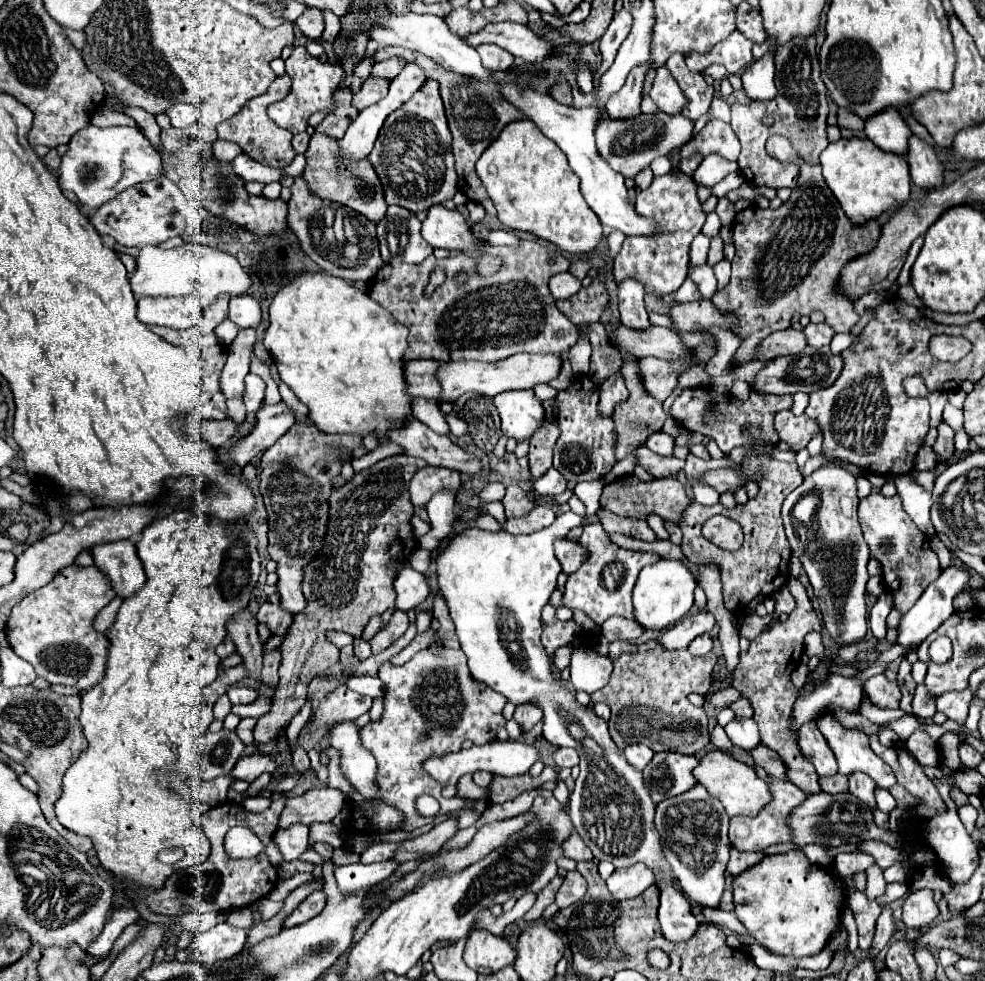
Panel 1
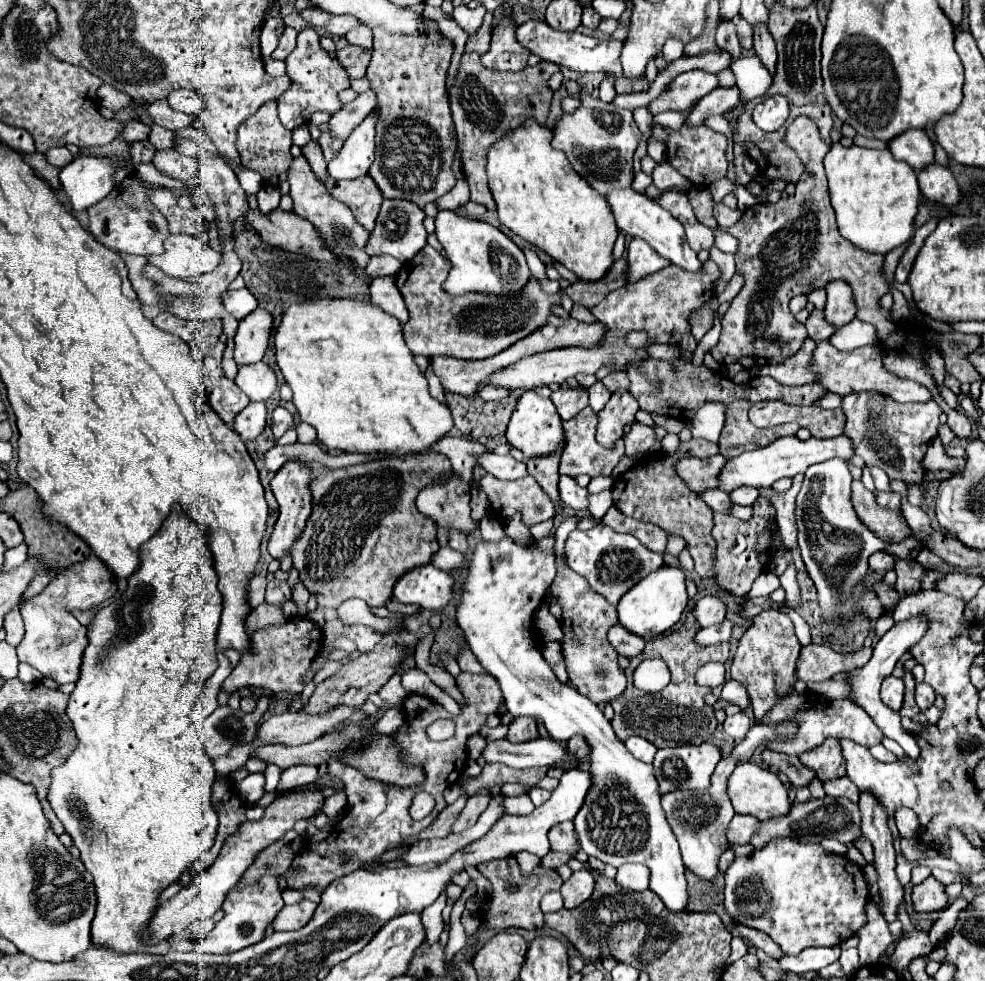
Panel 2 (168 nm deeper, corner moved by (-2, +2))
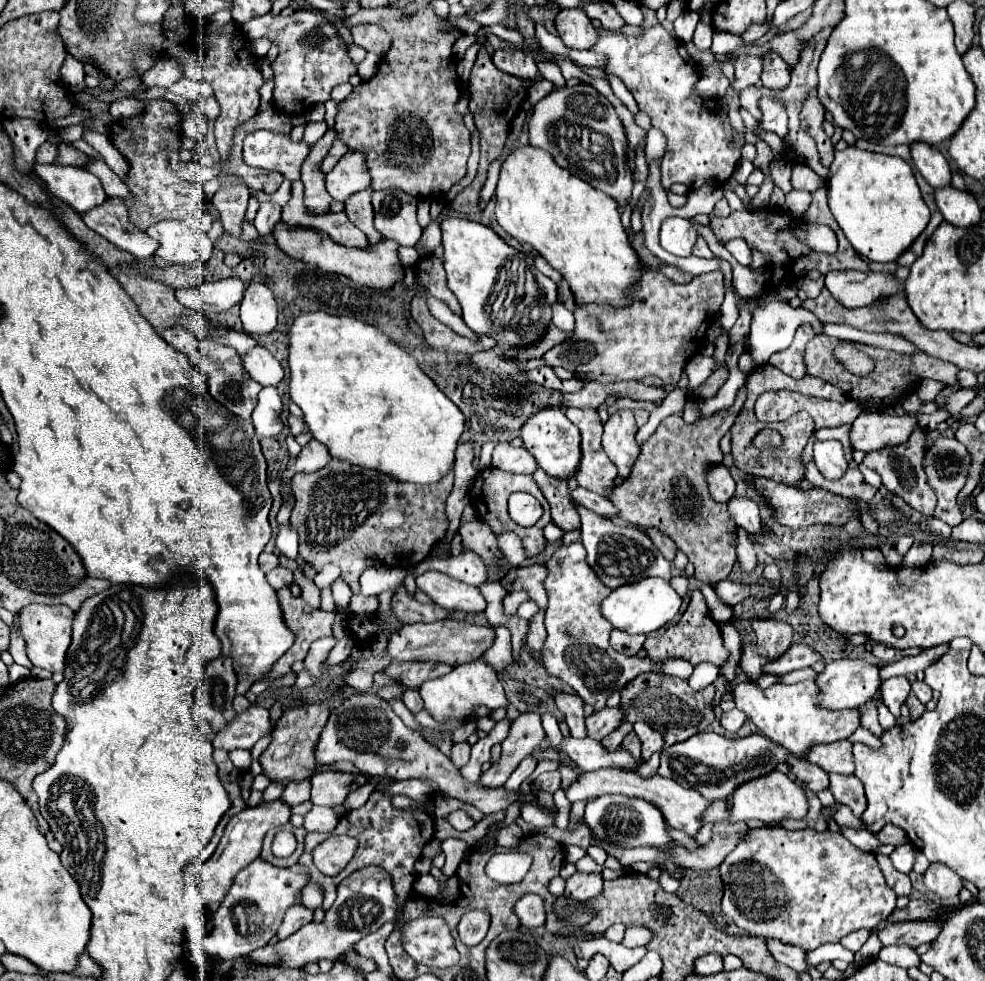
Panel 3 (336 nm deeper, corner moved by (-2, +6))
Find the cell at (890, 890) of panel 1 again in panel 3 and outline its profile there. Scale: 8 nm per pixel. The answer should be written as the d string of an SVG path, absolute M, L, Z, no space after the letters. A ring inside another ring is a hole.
M908 842L904 846L898 846L894 848L894 852L890 854L890 860L894 864L894 868L898 872L904 872L904 874L910 874L912 872L912 866L914 866L914 858L916 858L918 850Z

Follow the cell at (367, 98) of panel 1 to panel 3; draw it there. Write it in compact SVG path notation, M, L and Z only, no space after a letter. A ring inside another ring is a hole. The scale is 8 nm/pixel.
M328 128L328 132L312 146L306 162L302 164L302 182L304 182L304 204L308 210L316 214L324 214L330 208L332 198L326 192L324 178L326 174L320 172L320 162L328 154L332 142L336 140L336 128Z

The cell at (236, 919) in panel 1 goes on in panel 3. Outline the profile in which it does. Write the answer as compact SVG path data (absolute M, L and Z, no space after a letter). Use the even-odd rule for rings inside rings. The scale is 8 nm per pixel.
M272 800L272 802L262 802L254 808L248 806L230 818L230 824L224 830L224 836L222 836L216 852L210 856L210 860L204 862L204 866L200 870L200 876L198 876L200 880L194 880L194 884L198 886L198 890L202 894L204 904L206 906L210 904L209 910L211 912L217 911L219 906L212 906L212 904L220 904L220 900L224 898L224 894L228 892L228 888L232 884L232 878L240 872L240 868L248 866L252 860L256 860L260 856L266 832L272 828L280 828L280 826L288 824L290 814L292 814L290 810L292 808L284 800Z

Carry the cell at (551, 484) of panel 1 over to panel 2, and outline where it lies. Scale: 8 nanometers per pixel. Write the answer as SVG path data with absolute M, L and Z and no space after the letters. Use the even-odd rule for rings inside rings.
M560 476L560 498L574 510L588 510L588 490L580 488L574 478Z

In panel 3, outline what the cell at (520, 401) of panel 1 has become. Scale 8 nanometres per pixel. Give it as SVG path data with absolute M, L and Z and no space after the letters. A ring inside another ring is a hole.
M546 406L534 412L520 428L520 438L524 442L524 448L528 448L536 464L546 474L562 478L562 480L570 480L574 476L578 460L580 460L580 430L566 418L562 408Z

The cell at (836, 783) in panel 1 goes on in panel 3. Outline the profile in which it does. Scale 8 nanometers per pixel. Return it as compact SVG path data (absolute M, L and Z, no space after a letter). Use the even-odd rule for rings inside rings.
M830 774L830 786L828 790L834 794L836 802L846 804L854 816L862 816L866 810L866 796L864 786L856 776L842 776L842 774Z

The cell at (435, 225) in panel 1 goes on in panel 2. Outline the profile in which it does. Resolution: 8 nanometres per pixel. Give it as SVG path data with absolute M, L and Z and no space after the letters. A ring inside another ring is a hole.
M450 210L436 214L436 236L452 262L448 278L444 282L444 290L452 296L480 292L480 294L519 294L530 279L530 269L524 252L498 228L492 224L458 216ZM510 256L515 261L514 277L510 280Z

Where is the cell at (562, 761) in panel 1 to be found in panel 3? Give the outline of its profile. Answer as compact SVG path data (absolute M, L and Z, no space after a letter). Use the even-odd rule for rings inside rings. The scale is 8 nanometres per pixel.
M602 708L592 716L586 716L586 736L592 740L602 740L612 730L622 724L622 710L620 708Z

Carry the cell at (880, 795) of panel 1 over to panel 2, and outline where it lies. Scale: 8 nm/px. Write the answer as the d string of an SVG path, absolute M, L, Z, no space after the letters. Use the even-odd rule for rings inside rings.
M908 808L896 810L894 820L896 820L896 826L898 826L902 838L904 836L918 836L918 818L912 810L908 810Z

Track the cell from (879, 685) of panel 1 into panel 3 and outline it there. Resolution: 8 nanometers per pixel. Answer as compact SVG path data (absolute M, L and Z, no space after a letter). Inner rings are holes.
M894 676L882 682L884 704L896 718L900 718L900 706L906 702L908 694L910 694L910 682L906 680L906 676Z

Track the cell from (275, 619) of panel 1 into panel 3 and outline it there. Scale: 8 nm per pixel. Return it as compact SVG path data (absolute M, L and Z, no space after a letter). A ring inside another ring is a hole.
M282 566L274 568L272 572L268 572L266 578L268 578L268 584L270 584L274 590L292 584L292 572L290 572L288 568L282 568Z

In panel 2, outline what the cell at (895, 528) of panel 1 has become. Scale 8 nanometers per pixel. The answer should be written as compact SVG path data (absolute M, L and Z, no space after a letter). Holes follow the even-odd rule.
M862 480L852 482L852 506L858 518L874 530L874 534L882 540L900 542L906 538L906 524L900 512L888 512L888 508L880 508L876 504L874 492L866 490Z

